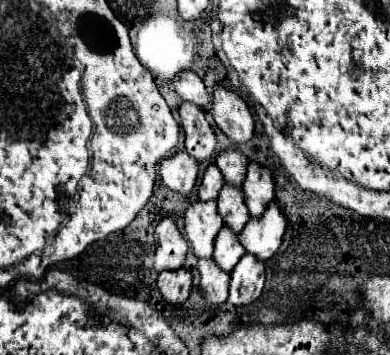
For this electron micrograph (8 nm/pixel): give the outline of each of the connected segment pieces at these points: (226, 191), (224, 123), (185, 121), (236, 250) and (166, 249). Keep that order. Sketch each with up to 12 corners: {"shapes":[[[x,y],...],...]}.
{"shapes":[[[232,186],[220,190],[218,214],[234,234],[250,214],[244,196]],[[222,86],[212,116],[232,144],[254,134],[246,102]],[[180,104],[186,152],[210,160],[216,138],[204,112]],[[222,228],[216,236],[214,262],[230,274],[246,250]],[[172,218],[156,226],[156,274],[182,268],[188,252]]]}

